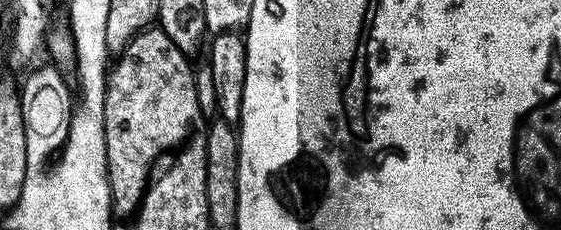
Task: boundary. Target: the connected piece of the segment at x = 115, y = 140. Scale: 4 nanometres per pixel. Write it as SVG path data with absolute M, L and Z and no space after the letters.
M148 28L140 30L126 46L123 47L119 58L114 59L113 65L107 72L107 87L105 88L105 148L107 149L107 179L109 180L109 188L111 189L111 212L119 214L128 214L129 212L138 209L139 201L141 200L141 184L143 183L143 174L147 169L147 164L151 158L155 157L165 146L169 146L172 142L178 141L183 135L183 130L186 130L187 122L190 121L191 115L195 113L197 102L197 88L194 87L195 72L190 62L188 55L181 52L181 48L177 48L177 44L173 44L173 40L169 40L169 36L165 36L165 32L158 28Z

